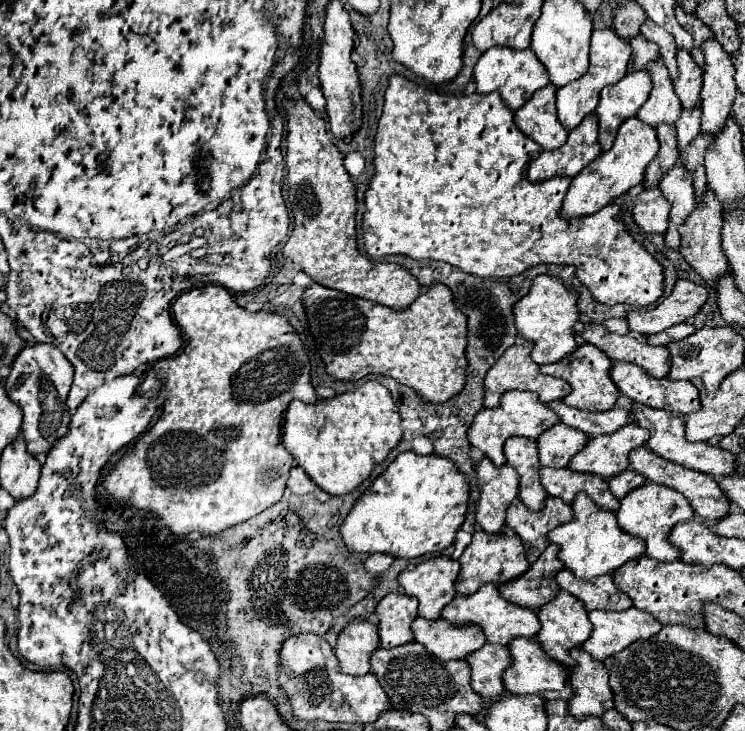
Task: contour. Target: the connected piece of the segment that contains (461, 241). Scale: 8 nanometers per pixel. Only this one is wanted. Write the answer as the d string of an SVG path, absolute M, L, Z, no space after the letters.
M392 75L384 99L386 99L384 111L382 111L382 117L378 121L378 133L374 139L374 169L376 169L376 173L368 185L368 191L366 191L366 213L364 213L364 223L362 223L366 253L372 259L382 259L386 255L406 255L412 259L434 259L434 261L450 263L450 265L462 269L464 273L472 273L478 277L514 277L514 275L520 275L534 265L550 265L550 263L554 263L554 265L578 265L576 277L590 289L592 297L598 303L618 305L618 303L624 303L624 297L632 297L632 293L634 293L634 297L640 301L626 303L626 305L648 307L664 295L664 267L624 229L624 223L620 220L620 207L618 205L606 205L604 209L600 209L592 215L576 217L576 219L568 221L568 219L560 217L560 207L562 207L564 193L570 185L570 177L562 175L562 177L552 177L552 179L540 181L540 183L530 183L526 179L526 167L532 159L536 159L540 155L540 147L532 139L524 137L524 133L520 133L520 129L514 127L514 113L504 105L500 93L442 95L442 93L426 89L424 85L408 81L402 75Z

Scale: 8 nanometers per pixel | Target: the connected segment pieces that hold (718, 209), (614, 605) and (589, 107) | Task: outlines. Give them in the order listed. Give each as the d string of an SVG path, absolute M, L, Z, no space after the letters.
M708 189L704 193L704 203L696 205L696 209L688 215L684 225L680 225L680 229L678 229L680 237L682 237L680 255L712 287L716 287L718 277L724 275L726 269L728 269L728 259L726 259L726 255L722 251L722 241L720 241L720 227L722 227L722 205L720 205L720 201L716 201L716 195Z
M562 569L556 575L556 583L560 585L560 589L578 597L588 611L594 611L594 609L624 611L624 609L632 607L632 599L628 599L626 593L622 593L614 585L614 579L610 575L582 581L582 579L574 577L574 573L570 569Z
M602 29L602 31L592 31L592 39L590 39L590 67L586 71L584 77L580 77L578 81L572 81L564 87L558 89L556 93L556 105L558 105L558 119L560 123L570 131L576 125L580 125L580 121L594 113L596 105L598 105L598 97L600 91L610 85L610 83L618 83L624 75L626 75L626 67L630 61L630 45L626 39L620 39L612 29Z

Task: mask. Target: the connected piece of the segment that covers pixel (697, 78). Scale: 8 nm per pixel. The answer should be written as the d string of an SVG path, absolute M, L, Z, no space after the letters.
M678 49L678 77L674 83L674 93L682 101L684 107L700 105L700 89L702 89L702 69L694 65L690 53L686 49Z

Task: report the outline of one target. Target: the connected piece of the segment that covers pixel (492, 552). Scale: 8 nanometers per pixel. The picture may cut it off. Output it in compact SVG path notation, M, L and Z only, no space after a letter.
M476 531L472 537L472 543L466 547L464 555L460 557L460 577L456 581L456 591L460 595L472 595L476 593L476 589L480 589L486 583L508 583L514 577L520 577L528 571L530 563L526 561L526 553L524 553L524 545L520 541L520 537L512 531L506 533L498 533L498 535L490 535L486 531Z

